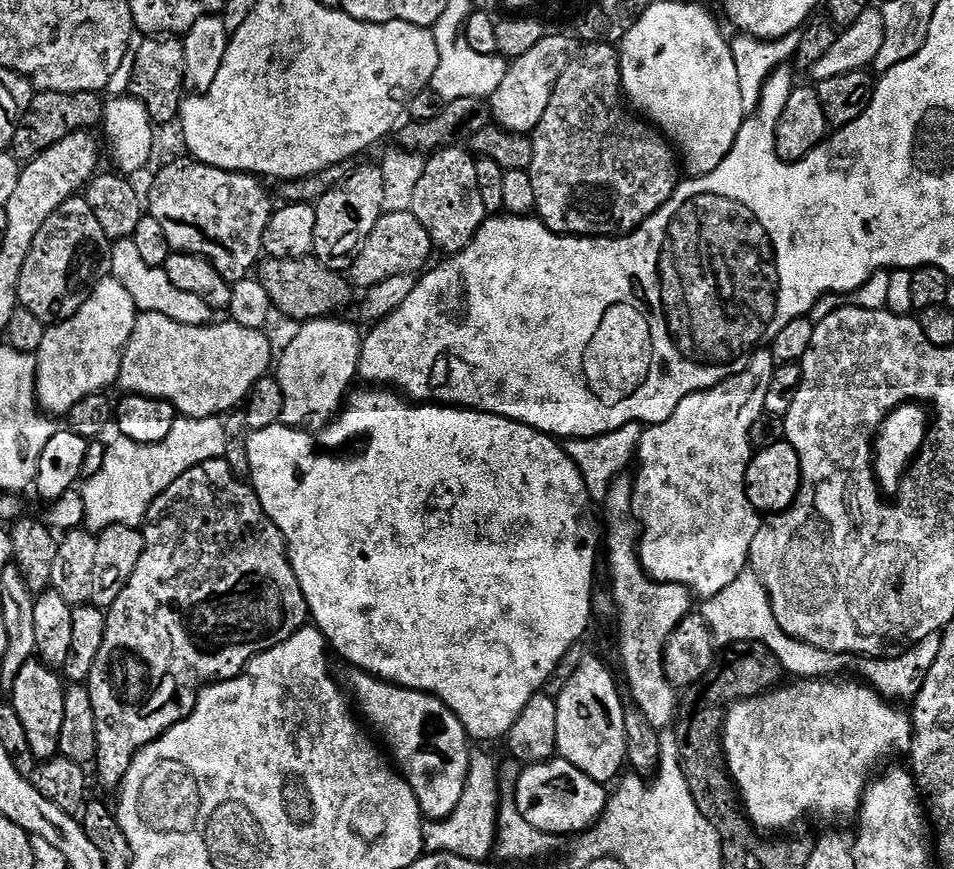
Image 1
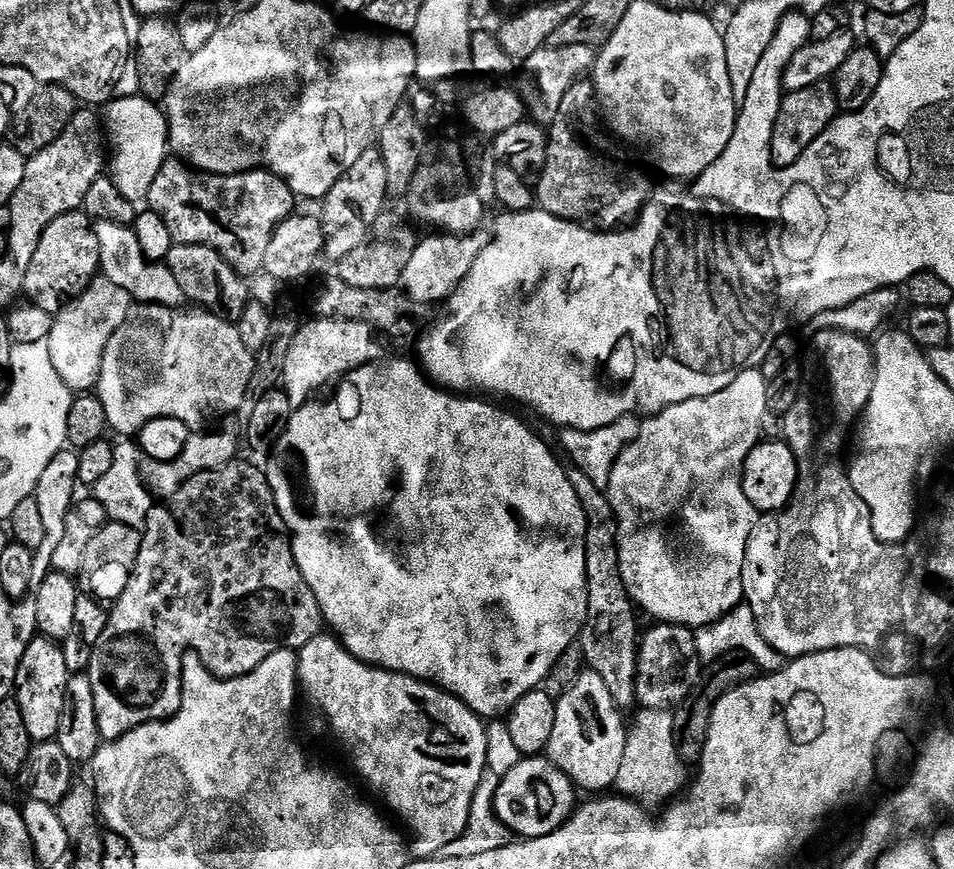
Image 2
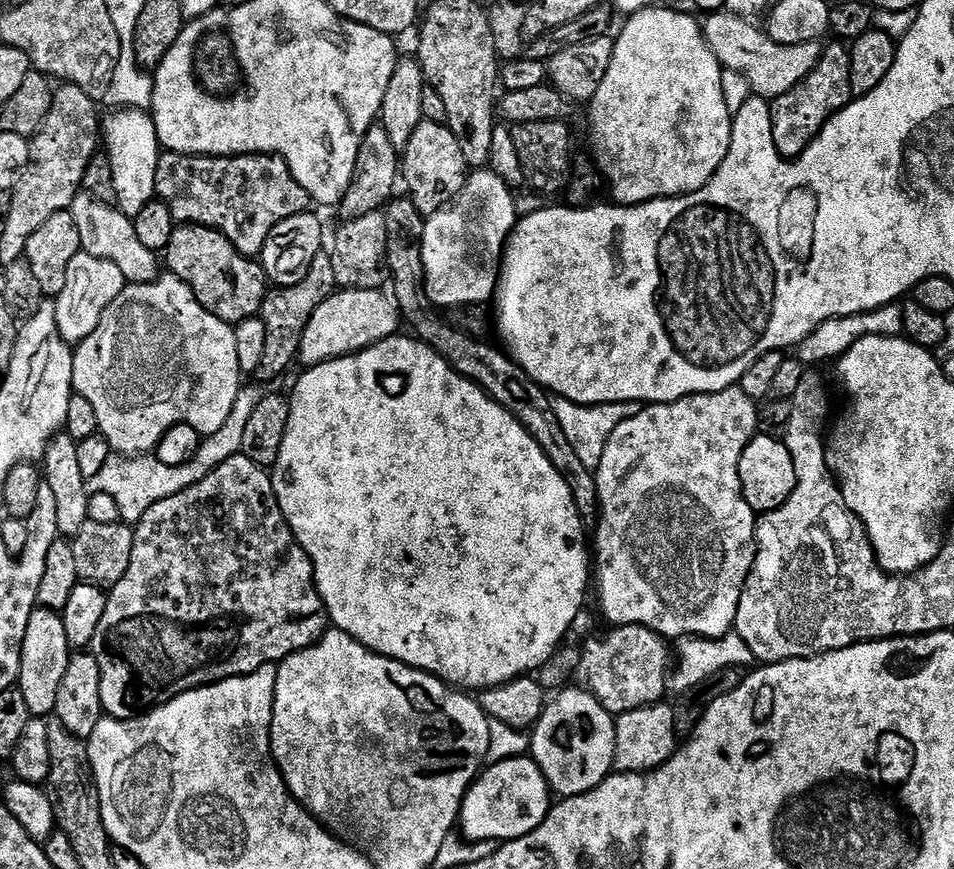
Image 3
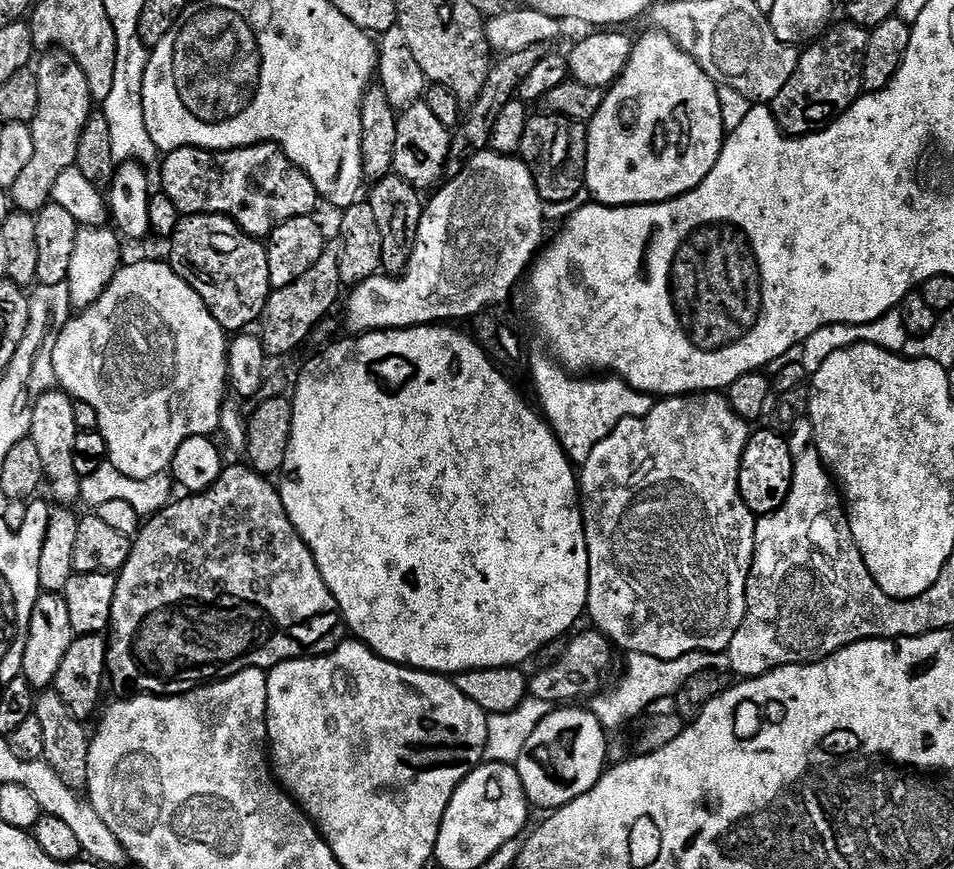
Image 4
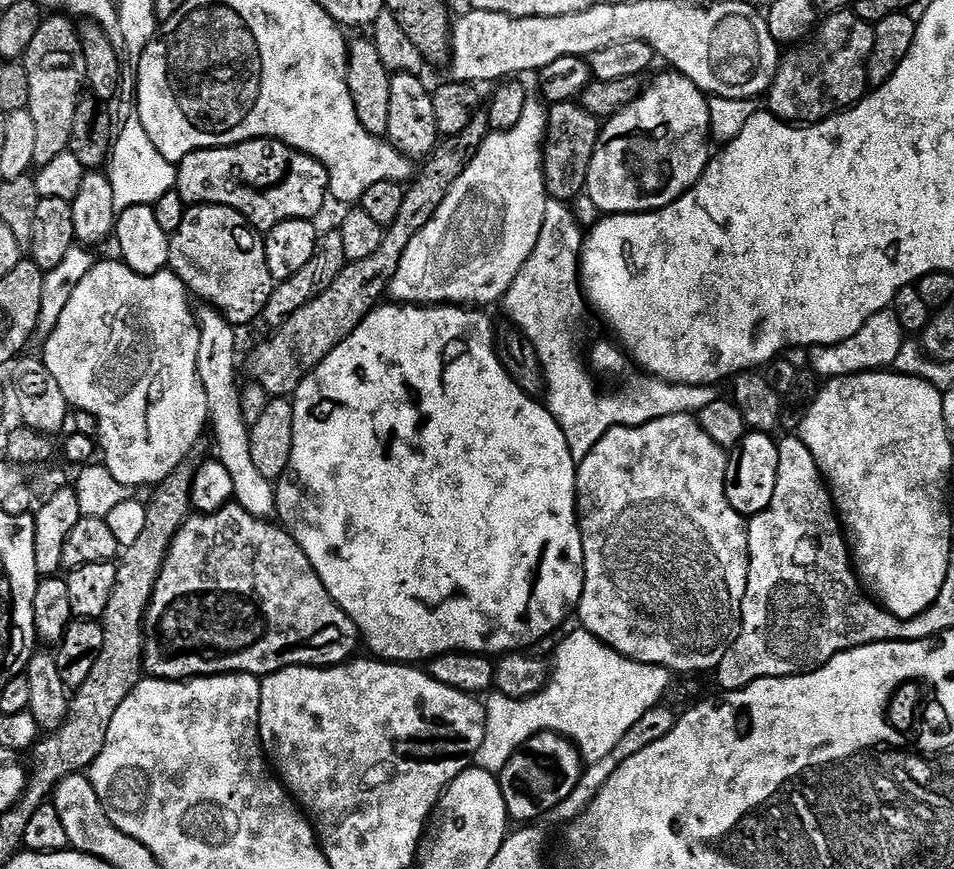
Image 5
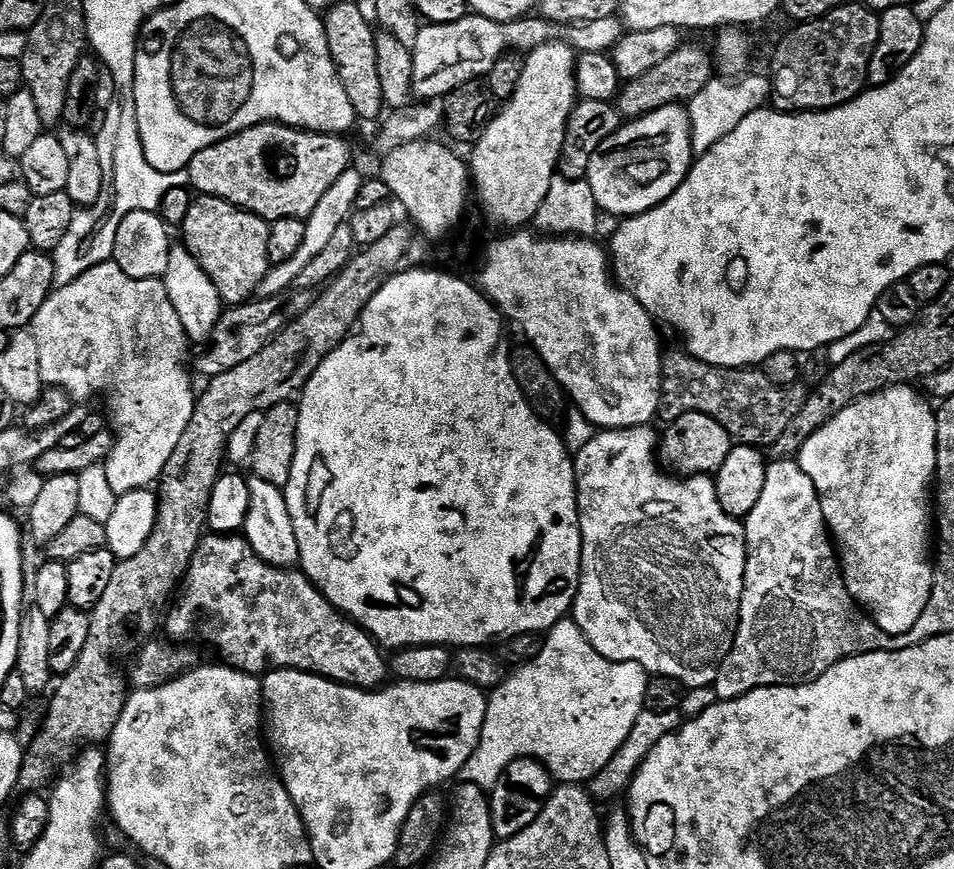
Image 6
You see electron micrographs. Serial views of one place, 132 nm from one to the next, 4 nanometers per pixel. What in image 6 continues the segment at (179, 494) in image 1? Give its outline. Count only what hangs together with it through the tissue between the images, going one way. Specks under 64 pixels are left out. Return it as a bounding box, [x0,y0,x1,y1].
[168,534,390,690]

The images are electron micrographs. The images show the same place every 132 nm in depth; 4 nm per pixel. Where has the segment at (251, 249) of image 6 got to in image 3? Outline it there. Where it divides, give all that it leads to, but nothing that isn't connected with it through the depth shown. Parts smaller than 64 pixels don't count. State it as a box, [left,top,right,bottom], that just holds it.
[166,224,270,325]

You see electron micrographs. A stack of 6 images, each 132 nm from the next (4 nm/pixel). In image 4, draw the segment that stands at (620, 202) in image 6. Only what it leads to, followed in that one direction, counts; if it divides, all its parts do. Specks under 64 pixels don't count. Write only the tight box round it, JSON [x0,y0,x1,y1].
[584,30,726,208]

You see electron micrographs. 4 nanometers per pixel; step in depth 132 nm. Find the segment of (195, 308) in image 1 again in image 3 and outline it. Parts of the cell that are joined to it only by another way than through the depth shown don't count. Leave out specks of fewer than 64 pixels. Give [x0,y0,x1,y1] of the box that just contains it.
[70,194,161,284]

